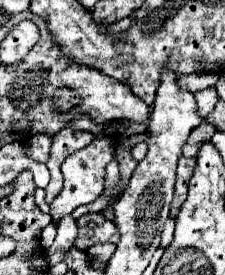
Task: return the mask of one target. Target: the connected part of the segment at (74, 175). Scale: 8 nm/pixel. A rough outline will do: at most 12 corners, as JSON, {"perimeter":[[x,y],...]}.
{"perimeter":[[95,138],[61,164],[53,224],[103,194],[115,138]]}

